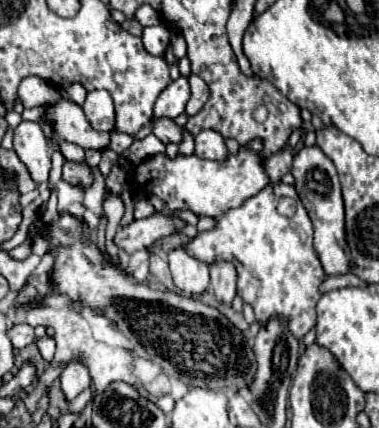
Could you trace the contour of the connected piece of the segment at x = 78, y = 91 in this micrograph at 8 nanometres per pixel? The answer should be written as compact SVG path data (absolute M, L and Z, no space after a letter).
M78 82L70 84L62 94L64 94L64 98L68 98L68 100L72 100L72 102L76 102L76 104L82 104L84 98L86 98L86 90L84 90L84 86L78 84Z

